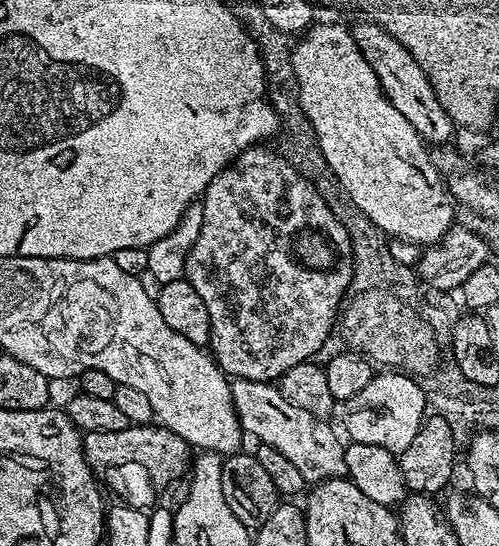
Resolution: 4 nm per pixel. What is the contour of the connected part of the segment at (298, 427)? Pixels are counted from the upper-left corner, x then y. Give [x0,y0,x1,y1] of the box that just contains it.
[231,379,346,486]

